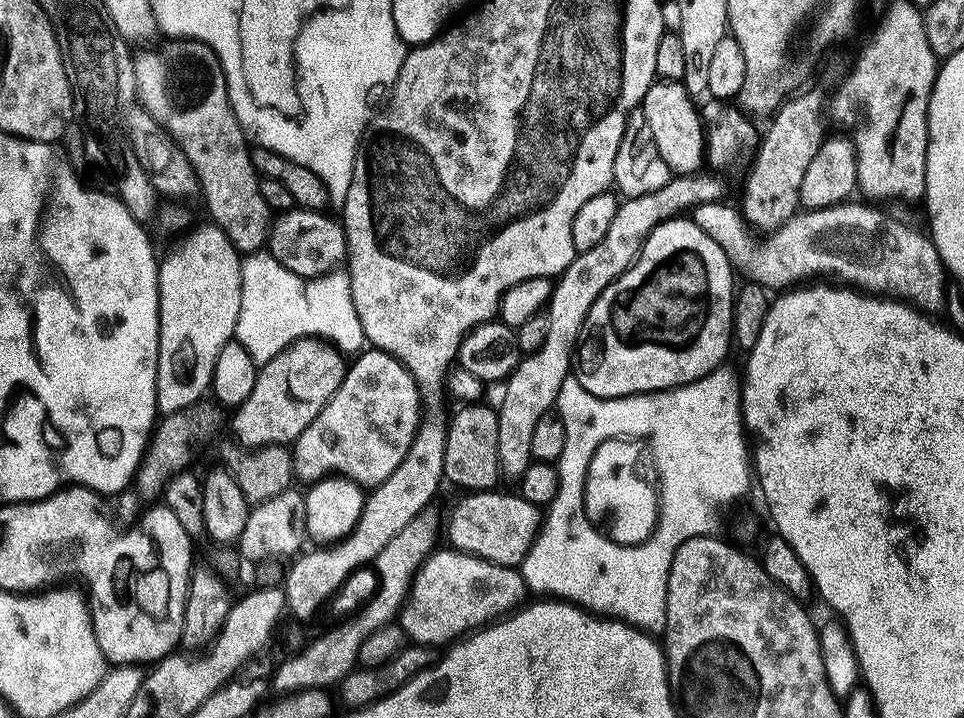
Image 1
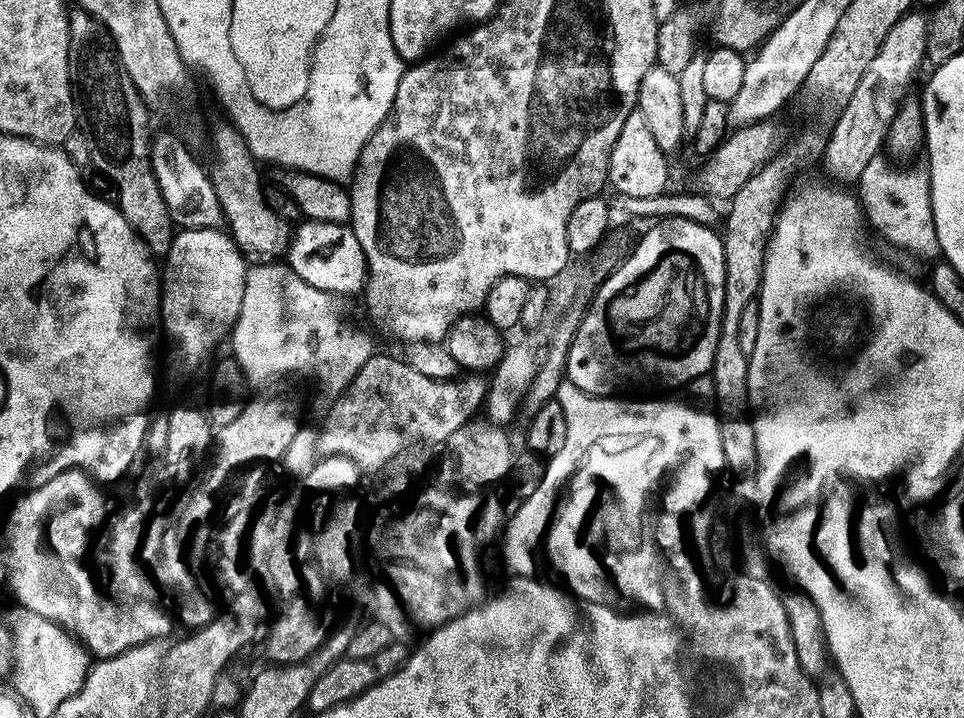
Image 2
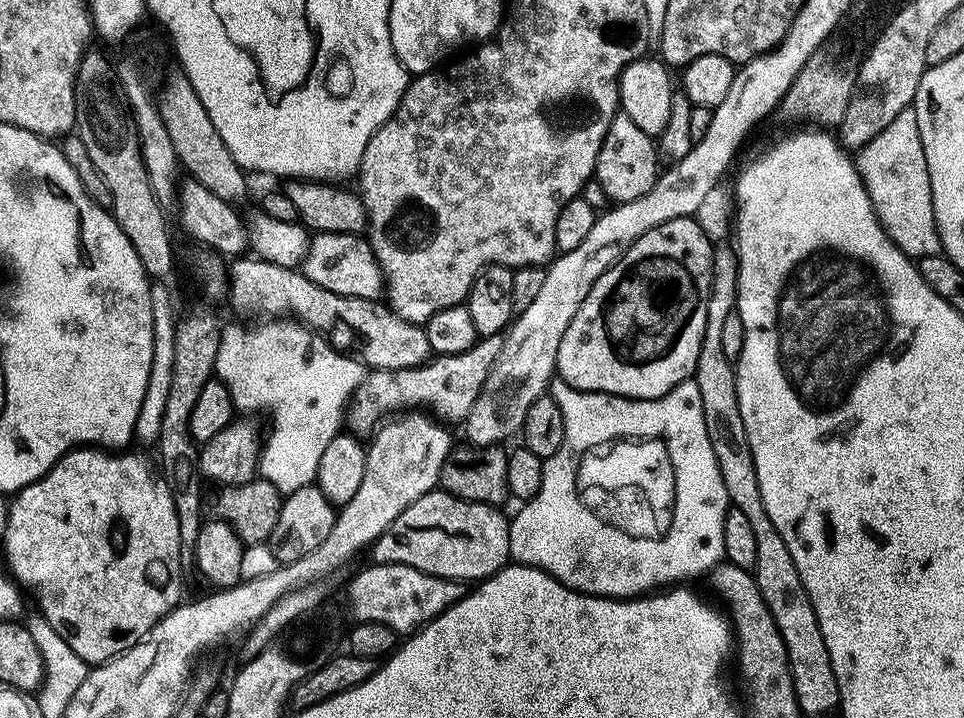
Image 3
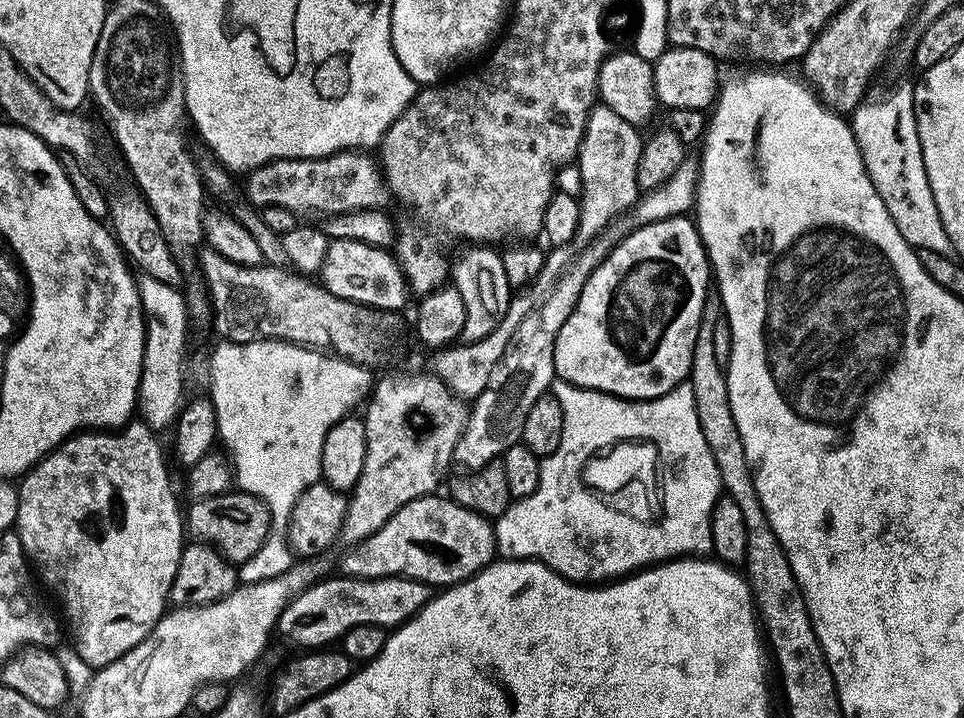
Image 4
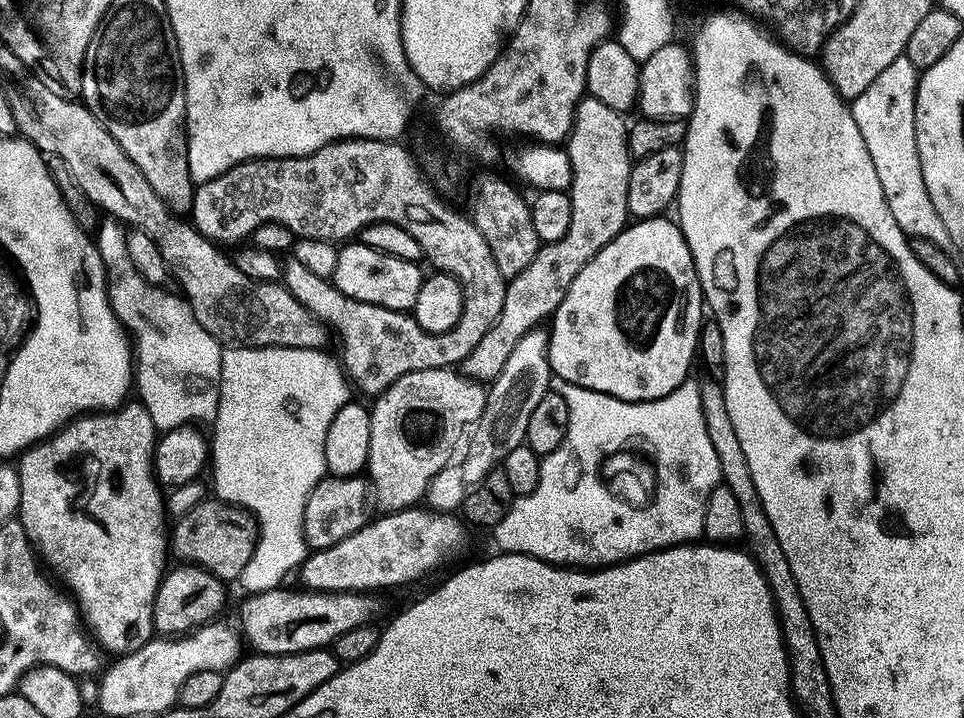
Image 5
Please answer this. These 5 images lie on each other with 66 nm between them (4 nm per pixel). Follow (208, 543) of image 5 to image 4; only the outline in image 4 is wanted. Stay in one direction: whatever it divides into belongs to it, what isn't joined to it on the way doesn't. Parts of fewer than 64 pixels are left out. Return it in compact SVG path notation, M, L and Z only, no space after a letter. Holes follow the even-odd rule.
M229 492L208 497L190 506L186 514L186 528L189 535L201 543L209 543L237 566L249 565L264 551L273 535L272 509L265 501L252 493Z

